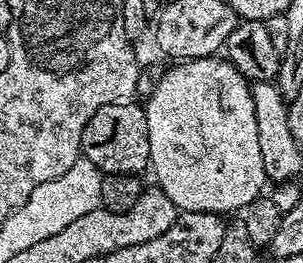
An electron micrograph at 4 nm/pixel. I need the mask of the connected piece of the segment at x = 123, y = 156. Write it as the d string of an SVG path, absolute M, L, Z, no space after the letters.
M116 102L99 108L81 137L82 157L106 174L140 175L150 167L149 132L144 107L137 102Z

